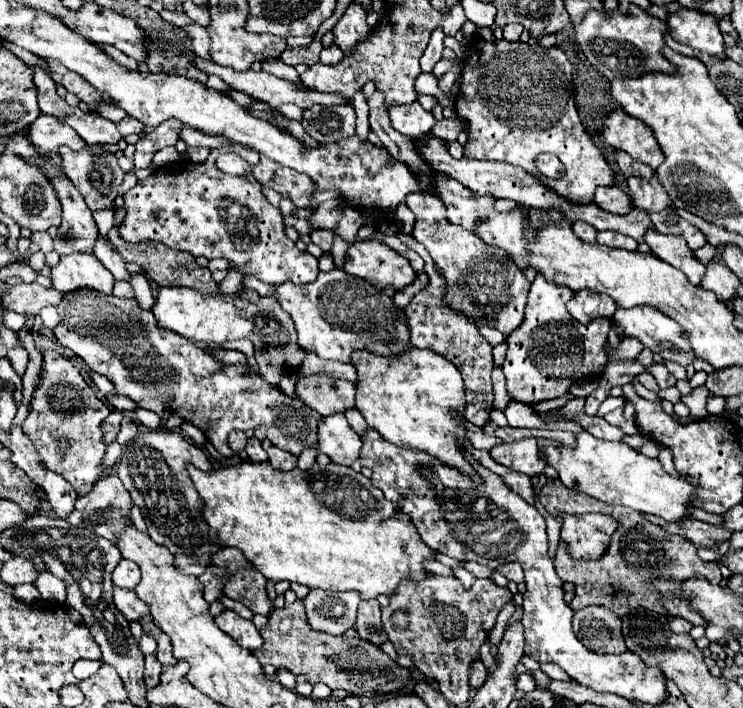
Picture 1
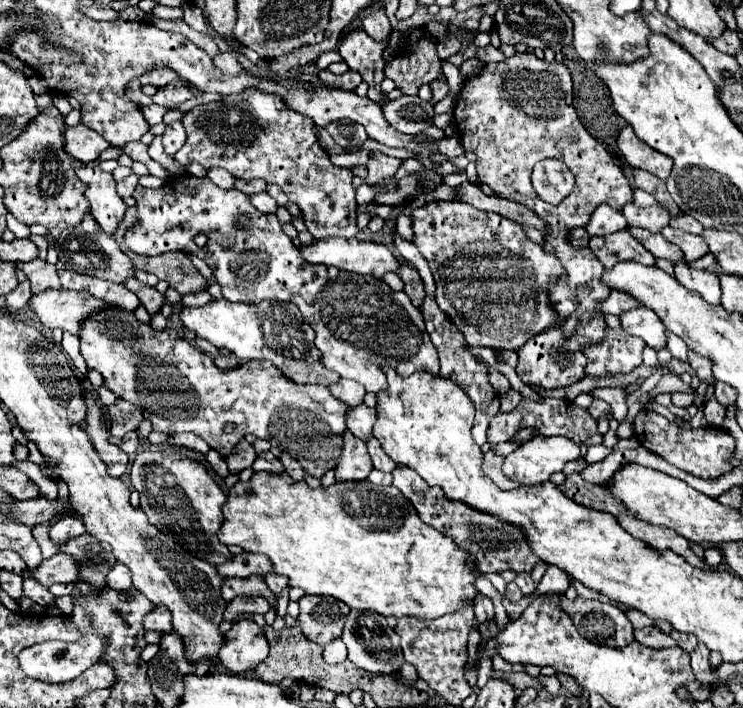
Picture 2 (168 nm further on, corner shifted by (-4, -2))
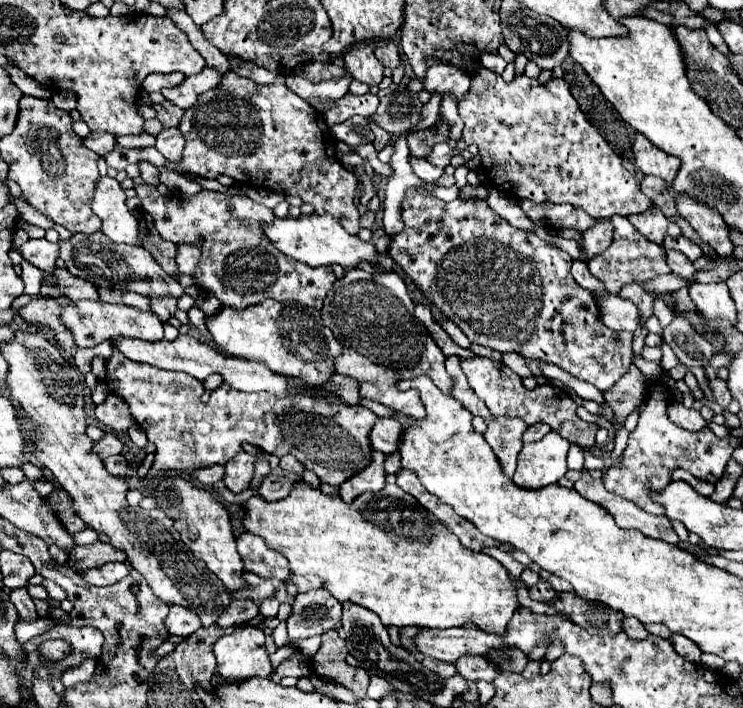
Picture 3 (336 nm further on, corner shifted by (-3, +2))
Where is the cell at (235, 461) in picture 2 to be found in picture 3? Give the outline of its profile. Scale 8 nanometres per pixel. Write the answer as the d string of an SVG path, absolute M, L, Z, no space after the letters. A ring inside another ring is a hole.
M241 451L225 465L223 483L231 493L241 493L241 491L249 489L249 483L253 477L253 463L255 463L255 457Z

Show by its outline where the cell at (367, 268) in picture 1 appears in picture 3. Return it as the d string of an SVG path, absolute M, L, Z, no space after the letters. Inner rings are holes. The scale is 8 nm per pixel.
M311 213L311 215L299 215L297 219L293 217L285 217L285 219L279 219L275 217L273 223L269 225L263 225L263 231L267 235L267 239L281 251L285 253L287 257L293 257L297 261L303 261L311 267L319 267L319 265L341 265L343 269L353 269L357 267L357 263L361 259L367 259L369 263L381 263L387 271L393 269L393 259L389 255L381 255L377 253L375 249L375 243L369 241L369 243L363 243L359 237L355 235L349 235L331 215L317 215L317 213Z

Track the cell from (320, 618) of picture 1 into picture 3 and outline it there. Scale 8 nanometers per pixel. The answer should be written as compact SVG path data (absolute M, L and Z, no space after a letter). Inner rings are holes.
M325 589L299 593L291 603L287 631L291 639L305 639L333 629L341 621L341 603Z

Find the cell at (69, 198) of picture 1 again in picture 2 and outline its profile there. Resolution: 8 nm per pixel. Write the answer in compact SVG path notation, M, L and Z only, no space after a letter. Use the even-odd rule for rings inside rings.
M86 213L86 219L82 219L82 223L74 227L72 233L60 233L60 237L56 239L56 251L58 251L60 265L76 273L84 273L90 277L100 277L100 279L108 279L116 283L124 283L126 277L134 275L132 261L120 251L112 235L106 235L98 227L98 223L94 223L94 217L90 213Z

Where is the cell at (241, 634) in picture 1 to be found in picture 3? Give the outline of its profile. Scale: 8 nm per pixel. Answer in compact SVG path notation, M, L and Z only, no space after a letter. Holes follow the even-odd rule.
M241 627L215 643L217 673L225 681L271 677L273 667L265 653L265 633L257 627Z

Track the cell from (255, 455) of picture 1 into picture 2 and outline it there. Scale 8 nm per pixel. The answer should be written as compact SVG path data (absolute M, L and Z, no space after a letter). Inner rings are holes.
M270 451L258 453L258 457L256 457L252 469L254 469L254 471L284 471L280 459L274 457Z

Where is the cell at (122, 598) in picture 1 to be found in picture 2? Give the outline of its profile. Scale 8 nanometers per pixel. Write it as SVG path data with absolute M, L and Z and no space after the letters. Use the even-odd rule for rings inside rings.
M158 605L154 611L150 611L150 615L146 615L144 619L144 629L146 631L160 631L160 633L168 633L172 631L172 615L166 607Z

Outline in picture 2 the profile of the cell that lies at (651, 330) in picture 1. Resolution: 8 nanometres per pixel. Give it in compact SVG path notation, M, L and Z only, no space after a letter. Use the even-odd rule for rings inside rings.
M636 307L630 311L624 311L620 315L622 321L622 329L630 335L642 337L646 341L648 347L660 351L666 349L666 325L662 323L662 319L658 319L658 315L646 307Z

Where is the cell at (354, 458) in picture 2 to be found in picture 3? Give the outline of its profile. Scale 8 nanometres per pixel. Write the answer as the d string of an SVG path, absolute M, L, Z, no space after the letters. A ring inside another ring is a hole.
M373 451L373 461L371 465L361 471L359 475L347 479L341 487L339 487L339 495L345 503L353 503L353 499L357 499L357 495L363 495L365 491L381 491L385 487L385 463L387 455L381 455L379 451Z

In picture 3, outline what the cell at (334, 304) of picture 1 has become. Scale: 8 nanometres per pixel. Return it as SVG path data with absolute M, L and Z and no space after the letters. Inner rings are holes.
M351 269L337 281L337 295L327 297L321 317L325 325L333 329L337 339L345 341L343 355L335 363L337 373L357 379L363 387L363 397L423 419L425 407L417 391L391 393L391 389L395 389L401 379L427 375L443 393L451 395L453 379L449 379L449 373L445 371L445 355L435 345L423 323L413 315L413 309L415 305L407 287L395 271L375 275Z

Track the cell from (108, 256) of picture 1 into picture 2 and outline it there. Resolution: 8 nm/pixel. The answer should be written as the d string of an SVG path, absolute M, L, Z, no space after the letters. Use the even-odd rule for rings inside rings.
M130 277L130 279L126 281L124 287L130 289L130 291L134 291L134 293L138 295L140 303L146 307L148 313L156 313L156 311L160 311L160 305L162 305L164 297L162 297L154 287L146 287L142 281L138 281L138 279L134 279L134 277Z

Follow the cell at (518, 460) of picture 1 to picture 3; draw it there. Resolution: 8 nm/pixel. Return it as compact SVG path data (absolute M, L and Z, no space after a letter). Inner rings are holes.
M549 431L543 439L539 439L535 443L527 443L519 453L519 465L513 475L515 485L525 487L525 489L541 489L541 487L557 483L567 473L565 459L567 459L569 445L571 443L567 439L561 439L561 435L555 435L553 431Z

